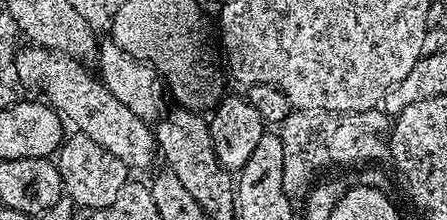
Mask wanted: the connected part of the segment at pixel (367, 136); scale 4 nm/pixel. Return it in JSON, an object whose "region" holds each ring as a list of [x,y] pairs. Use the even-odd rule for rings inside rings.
{"region":[[[376,108],[352,114],[330,114],[328,110],[292,109],[281,124],[283,139],[283,187],[285,196],[299,204],[334,166],[363,168],[389,150],[389,118]]]}

